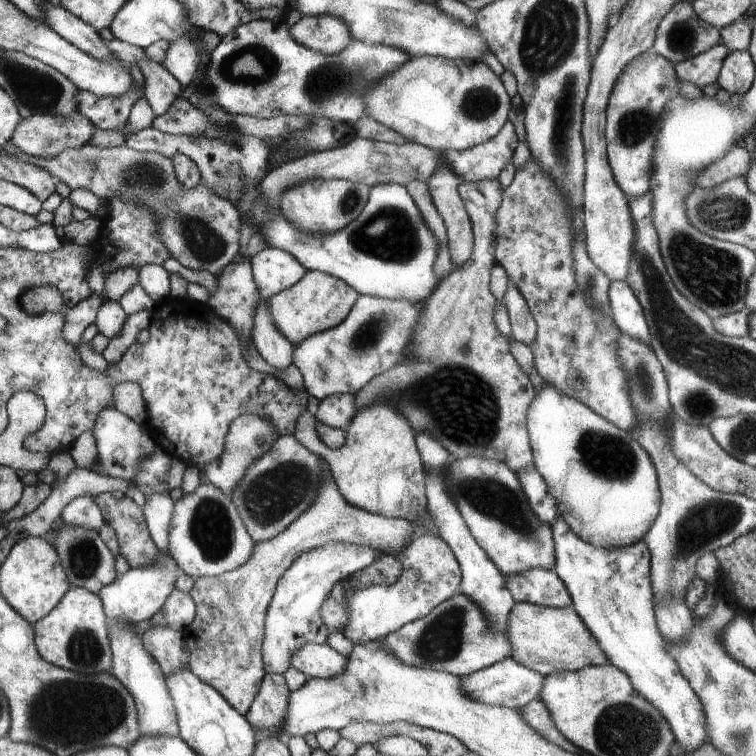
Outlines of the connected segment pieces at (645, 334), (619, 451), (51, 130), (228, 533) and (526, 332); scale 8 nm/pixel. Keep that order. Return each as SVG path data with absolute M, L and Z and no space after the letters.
M627 280L614 281L609 286L609 302L611 318L617 323L621 332L630 338L638 338L651 346L651 330L647 322L644 307L638 302L633 287Z
M544 382L529 407L528 430L533 463L549 484L550 494L557 499L558 513L582 539L602 548L622 548L645 538L660 516L661 484L649 452L630 432L621 430L585 403L563 394L548 382Z
M79 111L73 112L72 116L64 116L64 118L58 118L58 116L52 116L52 114L34 114L34 116L21 119L20 124L14 130L13 137L9 140L9 144L18 147L20 152L34 156L34 158L54 158L62 150L84 147L86 142L92 138L94 130L97 129Z
M204 482L192 494L183 494L178 502L174 501L174 510L168 526L168 553L178 564L181 572L192 576L195 580L200 576L217 576L240 568L252 556L255 541L247 532L240 518L235 503L220 488Z
M508 276L508 284L506 284L506 292L502 300L509 314L514 338L522 344L532 344L537 337L536 321L526 299L520 294L518 286L512 282L510 276Z

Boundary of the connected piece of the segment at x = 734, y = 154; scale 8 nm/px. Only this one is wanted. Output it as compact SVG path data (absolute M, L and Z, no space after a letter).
M738 144L724 158L720 158L706 169L706 174L698 178L696 188L710 188L721 185L730 178L746 176L749 174L752 160L752 154L747 148L743 144Z

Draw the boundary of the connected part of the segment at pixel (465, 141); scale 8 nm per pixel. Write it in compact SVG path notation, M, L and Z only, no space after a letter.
M431 55L411 56L401 69L374 86L366 95L365 103L364 116L378 120L380 124L410 140L410 143L440 151L466 150L489 141L501 133L510 114L510 96L506 94L505 84L485 63Z

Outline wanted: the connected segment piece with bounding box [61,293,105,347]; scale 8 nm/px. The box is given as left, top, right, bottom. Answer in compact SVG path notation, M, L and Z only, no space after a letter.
M92 293L88 298L81 300L72 309L65 313L65 326L62 329L62 338L72 343L72 346L77 347L81 334L85 332L94 322L98 309L105 300L100 298L98 294Z

